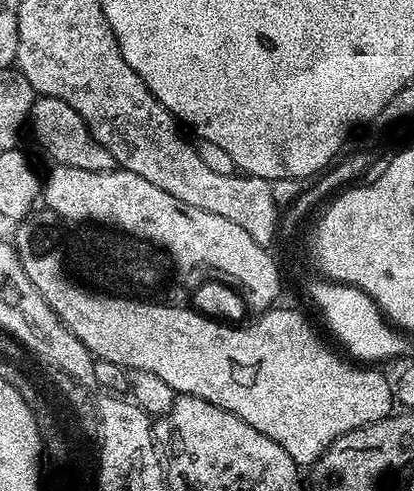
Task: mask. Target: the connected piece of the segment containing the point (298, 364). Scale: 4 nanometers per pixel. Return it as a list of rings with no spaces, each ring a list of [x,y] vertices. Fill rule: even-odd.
[[[25,253],[22,265],[31,280],[36,282],[38,291],[56,311],[59,319],[86,345],[96,360],[110,361],[126,371],[153,372],[159,379],[169,384],[177,395],[198,396],[199,399],[218,405],[219,408],[227,410],[231,415],[238,416],[244,423],[250,424],[255,430],[262,432],[268,439],[273,439],[275,443],[283,447],[284,451],[287,451],[288,455],[291,455],[291,459],[299,467],[312,466],[313,462],[327,451],[327,447],[331,447],[331,443],[335,443],[337,437],[342,437],[359,427],[382,421],[383,418],[390,416],[392,409],[389,408],[395,405],[394,386],[377,370],[380,368],[354,363],[342,356],[341,353],[342,358],[335,350],[328,349],[321,342],[320,335],[313,330],[312,323],[297,309],[273,309],[270,313],[263,314],[258,321],[257,319],[250,320],[246,329],[233,329],[227,323],[221,322],[220,325],[212,316],[206,321],[201,321],[201,317],[193,317],[193,313],[177,313],[177,309],[149,309],[149,305],[125,305],[125,301],[101,301],[101,297],[85,297],[85,293],[73,289],[73,285],[65,285],[65,281],[61,281],[61,273],[57,273],[57,265],[53,265],[53,261],[37,261],[37,257],[29,257],[29,253]]]

